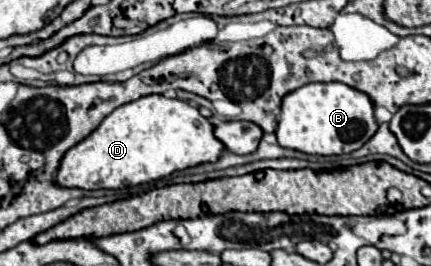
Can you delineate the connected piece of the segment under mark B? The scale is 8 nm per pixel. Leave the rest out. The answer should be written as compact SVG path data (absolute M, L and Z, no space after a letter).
M309 82L281 100L281 114L277 118L277 144L305 154L349 154L365 144L377 130L373 118L373 102L367 94L353 90L341 82Z

